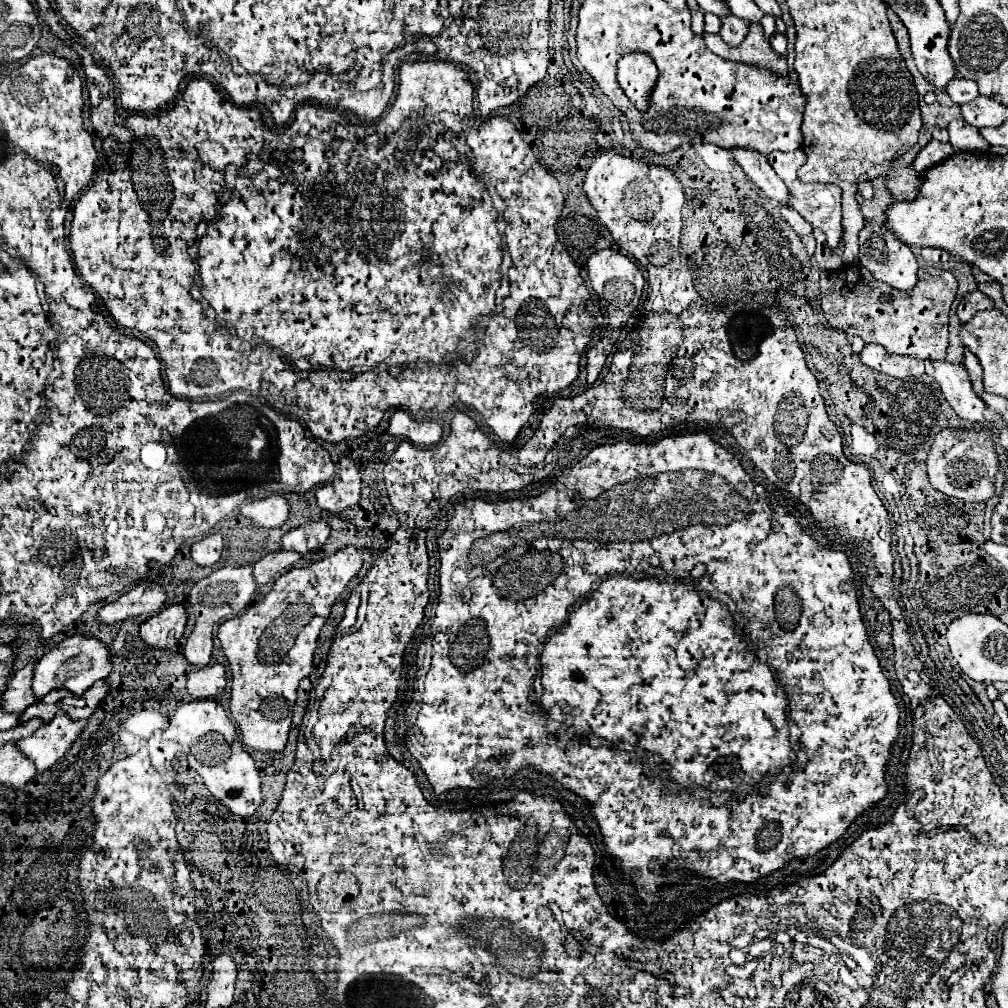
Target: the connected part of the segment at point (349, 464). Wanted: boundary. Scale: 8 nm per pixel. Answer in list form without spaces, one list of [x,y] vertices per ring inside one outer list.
[[[342,457],[338,468],[340,473],[332,479],[332,483],[316,491],[318,507],[330,513],[340,513],[360,501],[360,473],[354,467],[354,461]]]

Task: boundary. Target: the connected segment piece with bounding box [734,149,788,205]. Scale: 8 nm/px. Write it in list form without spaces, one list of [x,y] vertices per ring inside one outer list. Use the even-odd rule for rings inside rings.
[[[734,149],[734,159],[768,197],[776,199],[780,205],[788,205],[788,187],[784,187],[784,181],[772,171],[766,155],[750,149]]]

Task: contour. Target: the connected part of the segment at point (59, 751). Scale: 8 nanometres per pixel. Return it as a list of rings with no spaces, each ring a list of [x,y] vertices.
[[[58,711],[50,723],[40,727],[34,735],[18,741],[16,747],[36,765],[36,773],[42,773],[70,749],[84,725],[84,719],[72,721],[64,711]]]

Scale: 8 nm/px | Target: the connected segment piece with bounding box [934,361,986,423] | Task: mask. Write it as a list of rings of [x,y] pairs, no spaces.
[[[936,361],[934,369],[936,369],[934,379],[940,385],[946,401],[958,413],[958,417],[964,421],[982,423],[986,403],[972,391],[972,385],[970,385],[964,365]]]

